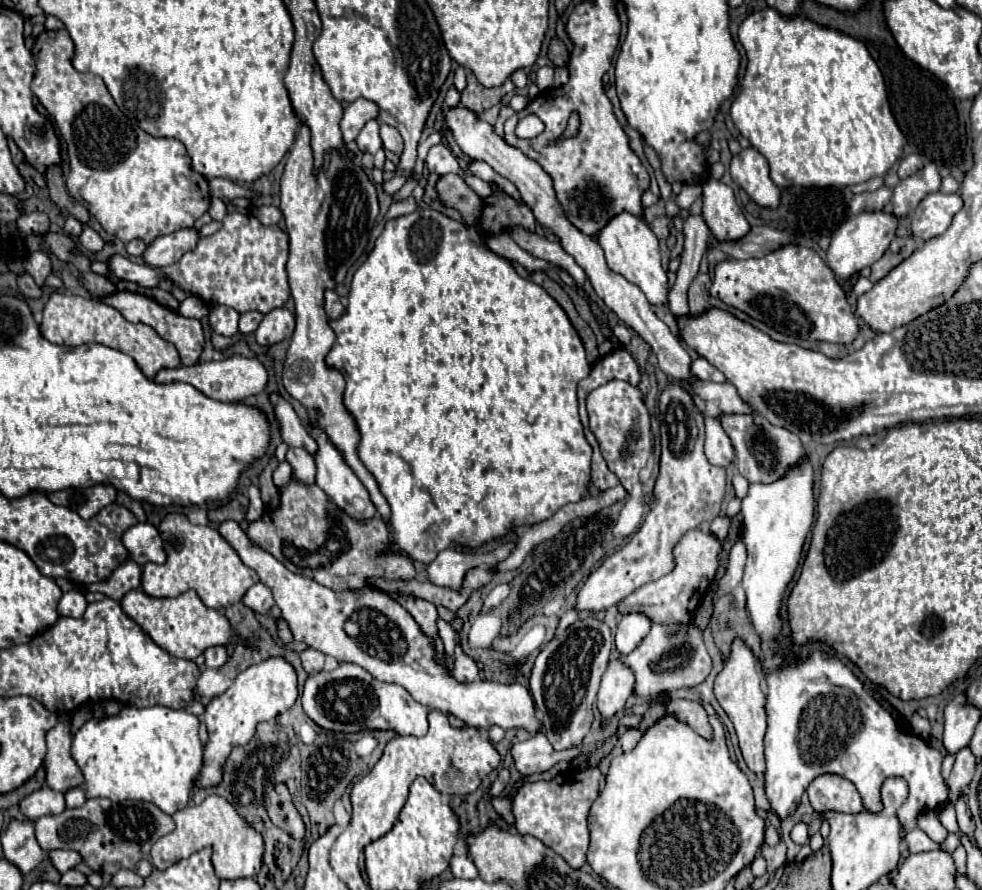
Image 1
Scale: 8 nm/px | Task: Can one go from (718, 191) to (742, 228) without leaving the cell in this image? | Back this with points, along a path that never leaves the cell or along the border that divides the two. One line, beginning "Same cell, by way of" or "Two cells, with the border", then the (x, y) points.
Same cell, by way of (723, 210)

